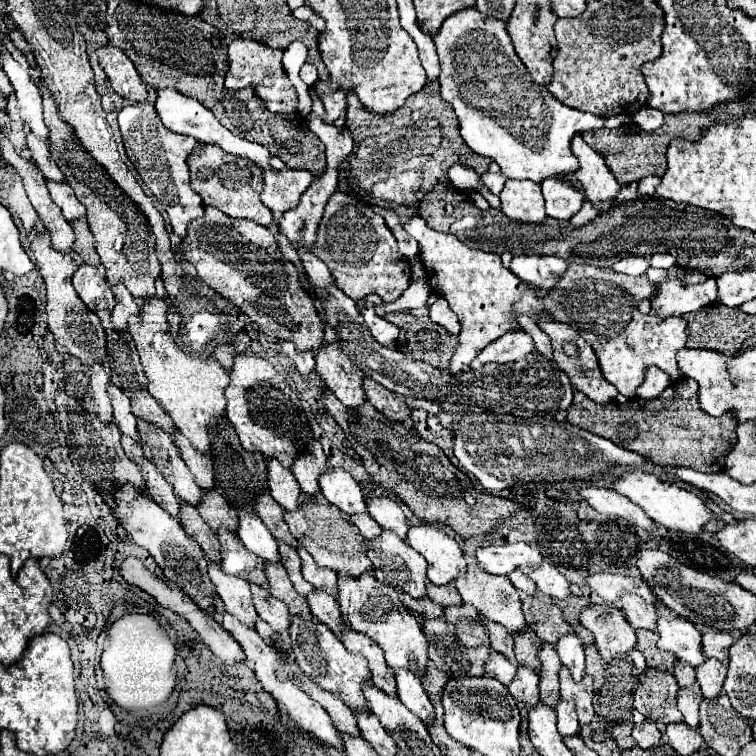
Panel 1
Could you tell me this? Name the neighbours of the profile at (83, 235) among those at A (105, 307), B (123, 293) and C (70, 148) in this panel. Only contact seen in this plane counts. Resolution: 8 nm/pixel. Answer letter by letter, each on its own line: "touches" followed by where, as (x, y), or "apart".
A: touches (91, 264)
B: apart
C: touches (94, 240)

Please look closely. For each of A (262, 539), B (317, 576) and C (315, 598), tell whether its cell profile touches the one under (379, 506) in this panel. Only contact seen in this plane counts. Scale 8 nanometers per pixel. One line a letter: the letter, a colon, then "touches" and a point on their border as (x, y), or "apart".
A: apart
B: apart
C: apart

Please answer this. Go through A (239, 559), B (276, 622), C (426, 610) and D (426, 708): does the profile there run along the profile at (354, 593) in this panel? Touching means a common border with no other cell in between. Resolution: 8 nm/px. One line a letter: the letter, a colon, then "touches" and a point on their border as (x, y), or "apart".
A: apart
B: apart
C: touches (409, 609)
D: touches (407, 669)

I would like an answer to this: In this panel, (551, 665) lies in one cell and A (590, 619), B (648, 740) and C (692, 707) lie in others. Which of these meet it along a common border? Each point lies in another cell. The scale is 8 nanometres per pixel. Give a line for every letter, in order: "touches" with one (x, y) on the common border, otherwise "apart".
A: apart
B: apart
C: apart

